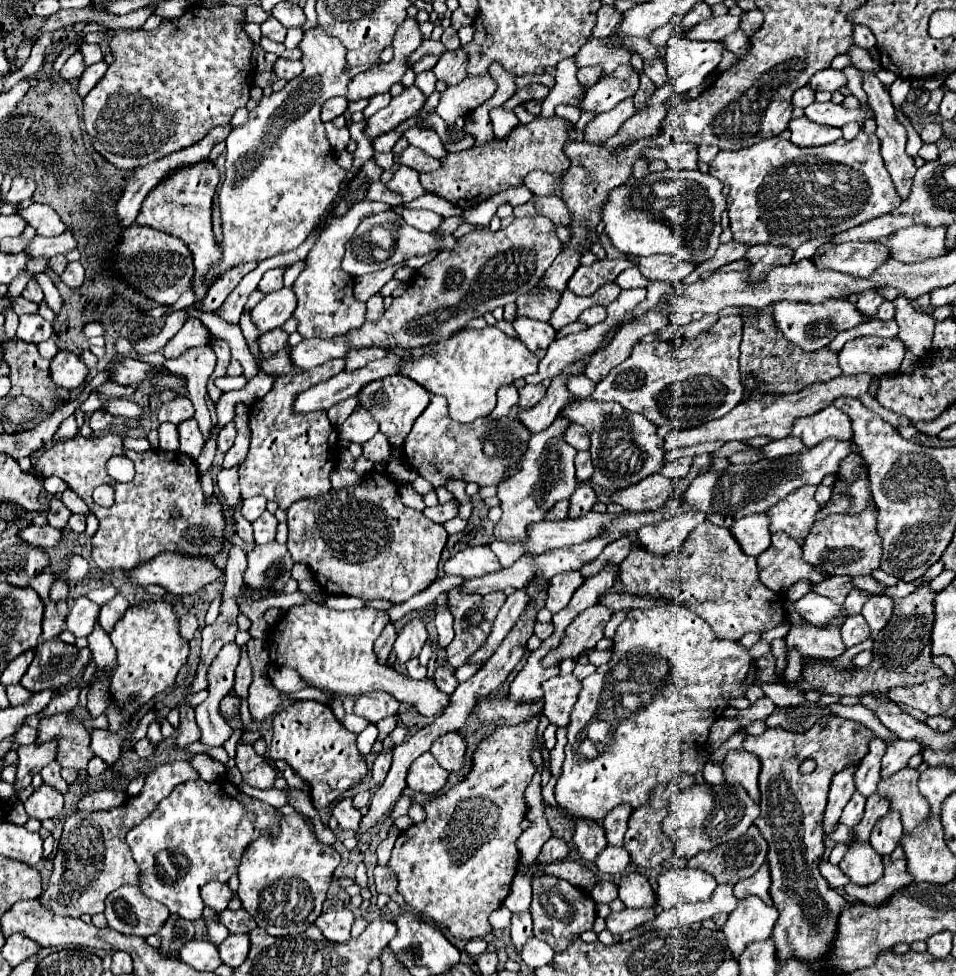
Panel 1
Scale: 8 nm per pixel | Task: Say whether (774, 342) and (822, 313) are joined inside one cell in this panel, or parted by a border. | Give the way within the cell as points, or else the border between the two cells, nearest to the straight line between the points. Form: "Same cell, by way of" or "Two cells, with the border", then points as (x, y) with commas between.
Two cells, with the border (769, 308), (772, 312), (775, 328), (791, 344), (798, 346), (801, 350), (808, 353), (828, 347)

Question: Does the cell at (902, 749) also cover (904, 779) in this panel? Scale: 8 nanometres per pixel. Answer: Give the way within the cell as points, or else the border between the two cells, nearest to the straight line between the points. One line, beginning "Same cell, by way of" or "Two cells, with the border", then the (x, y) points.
Two cells, with the border (882, 779), (889, 779), (891, 778), (891, 776), (894, 776), (897, 772), (899, 772), (899, 770), (903, 770), (903, 768), (908, 767)

